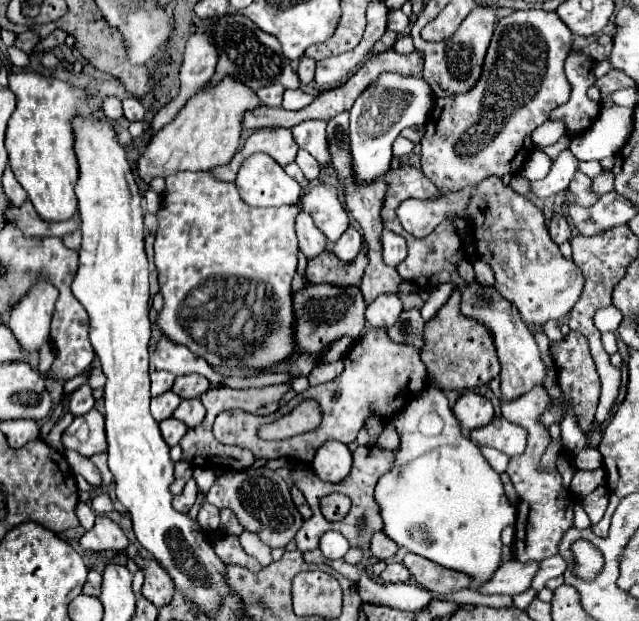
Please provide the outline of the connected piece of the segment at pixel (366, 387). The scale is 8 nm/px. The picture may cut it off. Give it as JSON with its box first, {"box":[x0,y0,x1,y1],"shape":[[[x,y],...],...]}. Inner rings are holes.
{"box":[214,330,426,464],"shape":[[[368,330],[360,340],[354,342],[354,348],[348,350],[344,356],[344,372],[318,386],[310,386],[302,394],[296,394],[290,400],[280,414],[288,414],[302,398],[314,398],[320,402],[324,420],[314,432],[306,432],[288,440],[278,442],[266,442],[256,436],[256,430],[264,422],[272,422],[272,416],[254,416],[242,410],[226,410],[218,414],[214,422],[214,436],[216,440],[234,440],[244,442],[242,448],[250,448],[256,460],[276,460],[276,458],[290,458],[296,462],[310,464],[314,458],[314,452],[326,442],[326,440],[338,440],[342,444],[350,444],[356,440],[358,430],[364,426],[364,420],[368,418],[370,404],[376,404],[376,412],[388,420],[392,418],[406,402],[410,402],[424,386],[426,386],[426,366],[420,360],[420,352],[414,350],[414,346],[402,346],[396,342],[390,342],[386,330]],[[334,390],[340,390],[340,398],[334,402],[332,394]]]}

